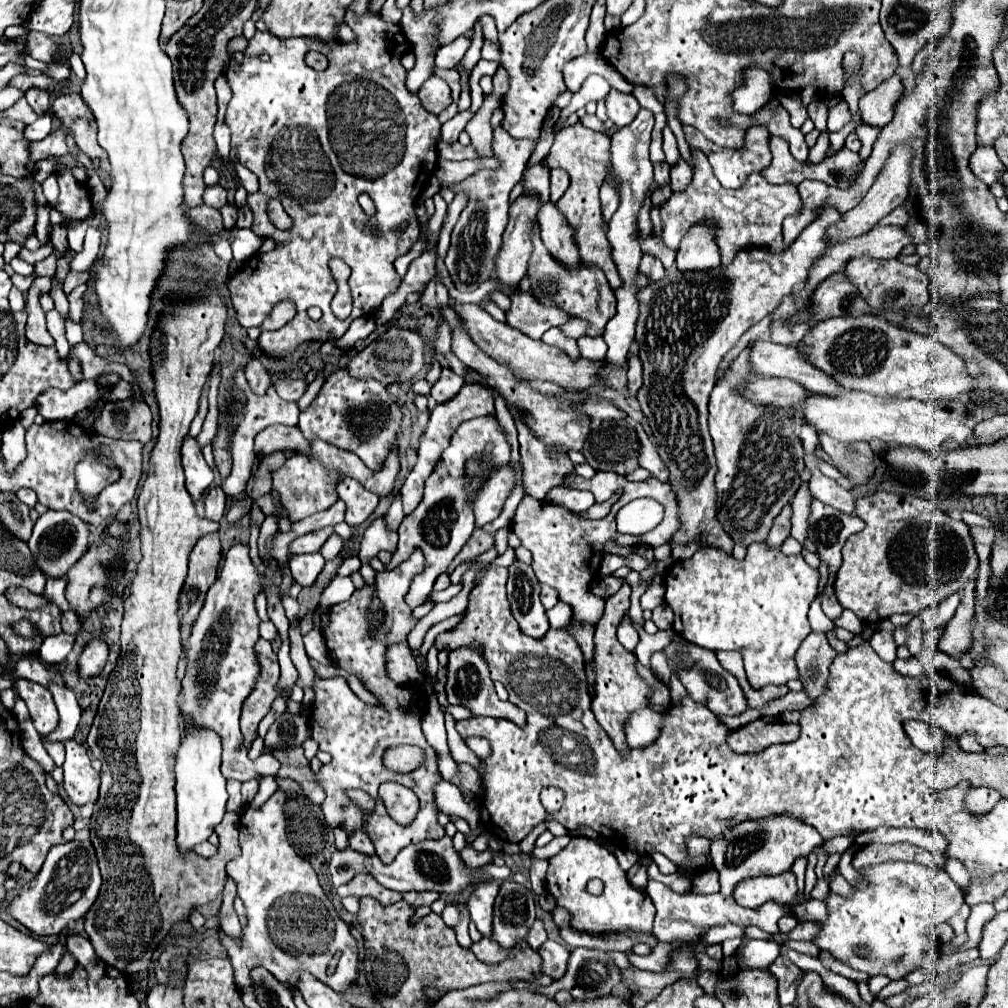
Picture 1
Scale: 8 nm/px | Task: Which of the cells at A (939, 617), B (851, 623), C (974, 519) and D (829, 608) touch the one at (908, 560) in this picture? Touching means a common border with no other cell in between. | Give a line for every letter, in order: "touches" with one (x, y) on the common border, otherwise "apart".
A: touches (939, 603)
B: touches (856, 615)
C: touches (965, 523)
D: touches (836, 598)

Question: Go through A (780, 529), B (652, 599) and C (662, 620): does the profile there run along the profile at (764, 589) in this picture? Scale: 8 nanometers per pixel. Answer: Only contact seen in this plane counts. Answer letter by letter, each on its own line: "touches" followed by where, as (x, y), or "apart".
A: touches (770, 546)
B: touches (665, 588)
C: touches (672, 611)

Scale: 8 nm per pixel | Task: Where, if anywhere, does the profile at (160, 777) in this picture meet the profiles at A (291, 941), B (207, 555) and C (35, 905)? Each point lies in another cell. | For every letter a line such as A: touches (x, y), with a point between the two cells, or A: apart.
A: touches (239, 845)
B: touches (188, 560)
C: touches (100, 875)

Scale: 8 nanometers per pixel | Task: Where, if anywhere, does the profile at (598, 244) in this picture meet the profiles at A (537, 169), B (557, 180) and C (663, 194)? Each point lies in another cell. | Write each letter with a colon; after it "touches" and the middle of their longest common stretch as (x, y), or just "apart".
A: touches (547, 165)
B: touches (568, 175)
C: apart

